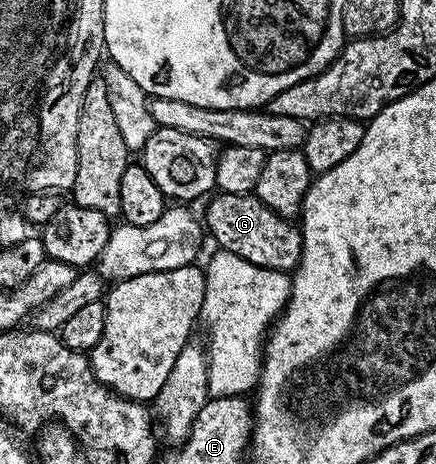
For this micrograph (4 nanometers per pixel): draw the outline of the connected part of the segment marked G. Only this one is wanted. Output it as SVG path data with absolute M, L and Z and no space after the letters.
M221 193L213 199L205 209L205 217L203 213L203 221L222 250L233 252L259 268L296 270L303 251L301 231L296 224L270 213L269 208L255 195Z

